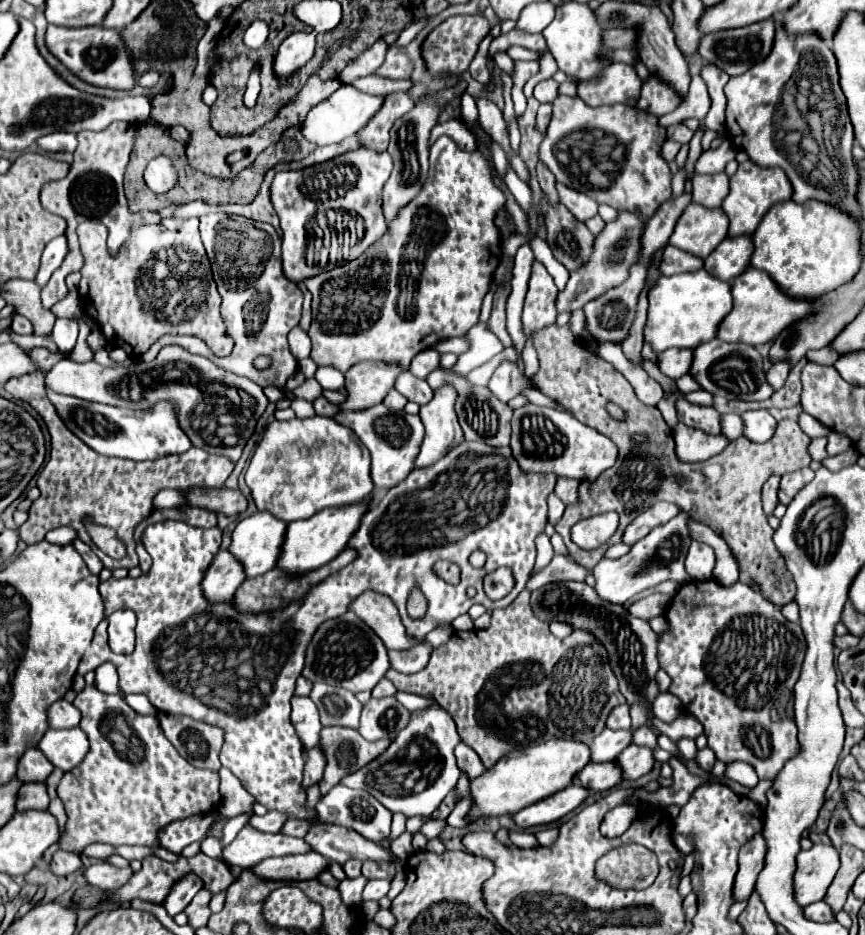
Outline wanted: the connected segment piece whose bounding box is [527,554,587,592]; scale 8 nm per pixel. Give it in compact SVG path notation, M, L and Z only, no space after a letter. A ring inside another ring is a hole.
M555 556L543 570L535 572L529 582L527 582L527 590L533 592L545 584L551 582L563 582L563 580L585 580L587 570L583 570L577 562L565 558L565 556Z

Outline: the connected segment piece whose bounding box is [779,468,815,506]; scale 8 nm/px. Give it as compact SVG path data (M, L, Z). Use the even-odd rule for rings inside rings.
M801 468L799 472L791 472L787 476L781 478L781 488L779 488L779 502L783 506L789 506L789 502L793 500L793 496L813 480L815 472L811 468Z

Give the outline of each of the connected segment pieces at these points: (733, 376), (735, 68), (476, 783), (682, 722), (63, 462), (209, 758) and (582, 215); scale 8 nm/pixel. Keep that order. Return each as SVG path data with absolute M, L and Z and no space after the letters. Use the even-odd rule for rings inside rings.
M719 338L701 344L693 352L695 360L691 366L691 374L703 386L703 390L713 396L721 396L727 400L767 400L775 390L767 382L767 372L763 370L763 356L751 344L729 344Z
M769 18L765 22L755 22L743 28L733 28L733 30L721 30L721 32L711 32L703 34L699 42L699 54L719 70L727 72L729 76L741 76L745 74L751 66L763 62L771 48L773 48L773 38L775 38L775 22Z
M549 740L543 744L533 744L525 750L515 750L503 756L495 768L489 768L483 776L471 782L469 796L473 800L471 814L475 818L515 814L525 806L535 804L575 782L575 776L589 764L589 746L575 740Z
M681 714L677 720L673 720L671 723L660 720L660 733L678 743L681 738L693 738L695 740L697 736L701 736L703 726L691 714Z
M35 372L35 376L19 376L5 384L5 390L23 402L29 402L47 422L51 434L51 452L49 460L43 466L37 488L41 496L29 508L29 520L19 528L19 538L25 544L37 544L45 538L47 530L59 526L71 526L77 530L79 538L91 546L91 550L101 558L105 568L133 568L137 566L137 558L131 558L133 552L133 530L139 522L143 522L153 512L153 498L159 490L171 488L177 492L189 492L191 488L223 488L225 480L233 472L233 462L225 456L213 456L199 448L191 448L185 454L177 456L163 456L149 462L133 462L133 460L119 460L107 458L91 450L83 440L79 440L71 430L67 430L65 422L59 418L55 406L47 398L43 374ZM85 520L91 520L99 526L109 526L117 532L117 536L127 546L127 558L113 560L103 554L87 534Z
M157 714L167 740L177 752L195 768L219 770L219 750L223 746L225 732L217 726L193 720L177 714Z
M557 184L557 192L559 192L563 206L575 216L575 220L587 222L589 218L593 218L597 214L599 204L595 200L591 200L589 196L583 196L581 192L575 192L571 188L563 188L563 184Z

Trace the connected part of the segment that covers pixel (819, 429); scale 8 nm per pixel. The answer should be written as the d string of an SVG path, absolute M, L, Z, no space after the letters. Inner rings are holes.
M803 412L803 414L799 416L799 426L803 428L803 432L805 432L809 438L827 436L827 434L829 434L829 428L823 428L823 424L819 424L819 420L815 420L815 418L809 416L807 412Z

